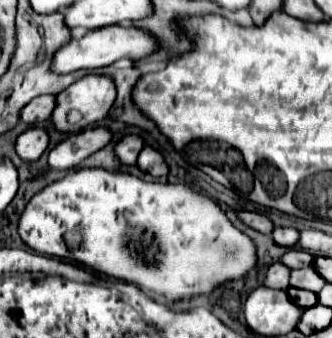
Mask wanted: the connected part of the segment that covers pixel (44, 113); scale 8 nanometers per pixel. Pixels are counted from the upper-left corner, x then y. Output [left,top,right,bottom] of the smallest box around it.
[22,95,56,125]

